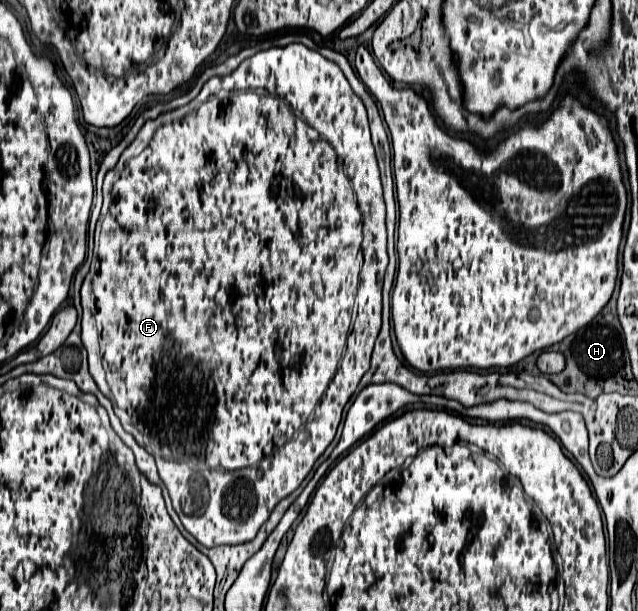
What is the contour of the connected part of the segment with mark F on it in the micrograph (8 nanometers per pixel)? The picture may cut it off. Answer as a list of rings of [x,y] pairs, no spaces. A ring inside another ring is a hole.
[[[290,43],[286,47],[272,47],[266,51],[256,53],[254,57],[246,59],[240,63],[240,67],[226,75],[226,77],[214,77],[202,87],[202,91],[194,101],[190,101],[188,105],[177,108],[170,112],[165,112],[158,119],[148,120],[140,129],[134,141],[123,151],[116,166],[108,171],[103,181],[103,204],[101,215],[95,228],[95,254],[92,260],[88,274],[86,275],[81,289],[81,306],[82,306],[82,343],[88,351],[88,363],[90,363],[90,373],[94,377],[98,388],[106,397],[114,403],[114,411],[122,421],[122,427],[156,459],[156,467],[158,467],[158,475],[164,481],[170,497],[172,497],[172,505],[174,511],[178,513],[184,529],[194,535],[204,547],[216,547],[216,545],[236,545],[236,543],[246,543],[252,541],[258,533],[258,529],[264,525],[264,521],[270,517],[272,509],[276,507],[278,501],[282,501],[284,497],[288,497],[302,481],[304,477],[310,473],[310,469],[314,467],[316,459],[326,451],[326,447],[332,443],[340,417],[342,417],[342,409],[348,403],[348,399],[352,397],[352,393],[356,391],[362,375],[368,371],[370,367],[370,353],[374,349],[374,341],[378,337],[378,329],[380,329],[380,311],[382,311],[382,288],[383,279],[388,266],[387,253],[387,229],[386,229],[386,206],[383,198],[383,188],[380,185],[380,171],[378,171],[378,163],[376,163],[376,155],[374,155],[374,147],[372,147],[371,133],[368,117],[366,117],[366,107],[362,105],[362,99],[350,89],[350,83],[346,81],[344,73],[338,69],[336,63],[328,61],[326,57],[322,57],[318,51],[308,49],[302,43]],[[356,295],[360,299],[360,307],[356,309]]]

